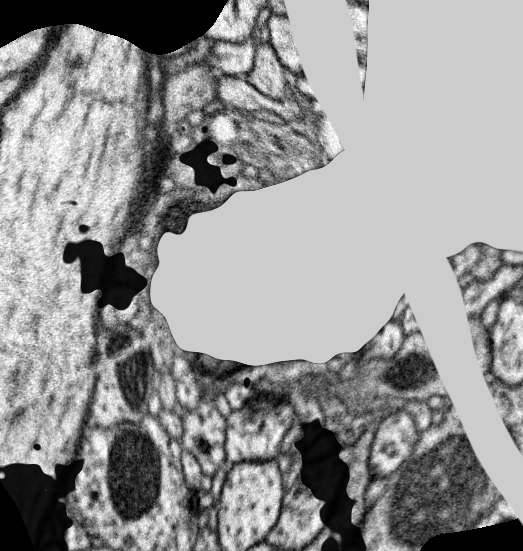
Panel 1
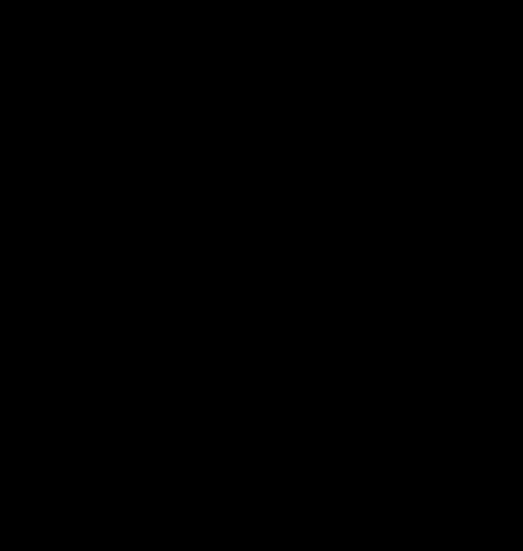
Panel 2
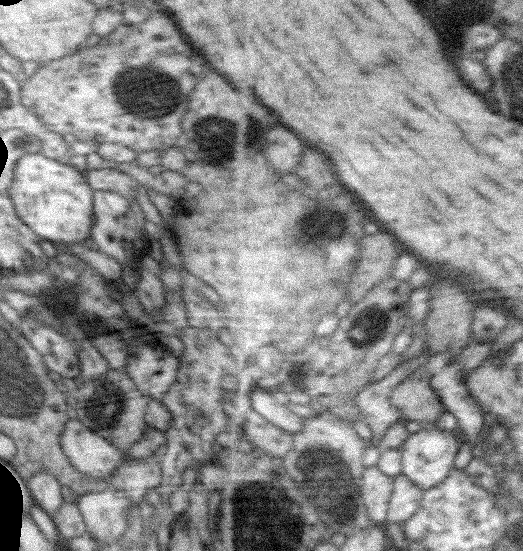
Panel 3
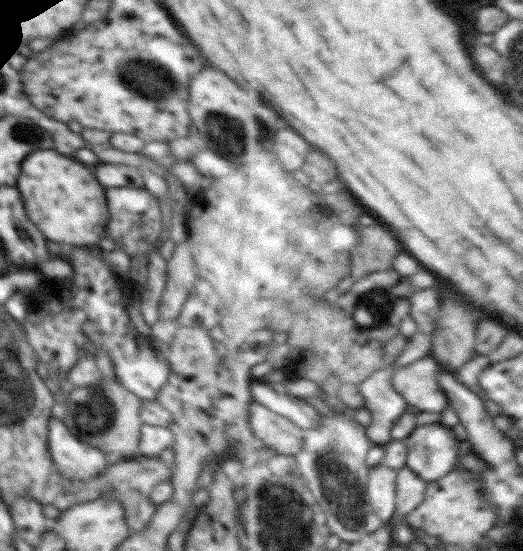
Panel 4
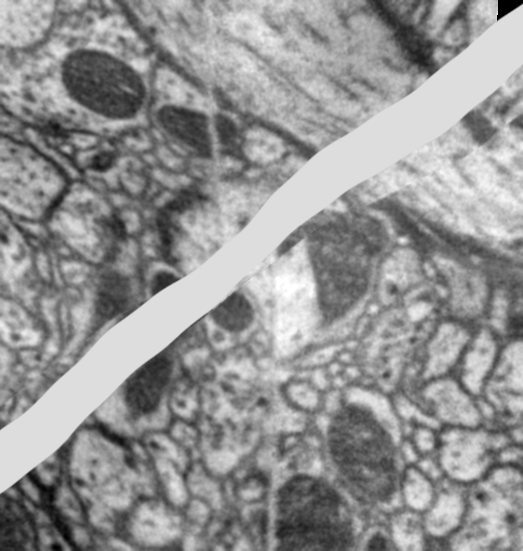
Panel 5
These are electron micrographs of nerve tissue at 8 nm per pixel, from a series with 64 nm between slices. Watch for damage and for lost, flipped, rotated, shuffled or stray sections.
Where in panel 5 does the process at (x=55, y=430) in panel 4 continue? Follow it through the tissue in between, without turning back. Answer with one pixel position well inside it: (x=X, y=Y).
(x=105, y=474)

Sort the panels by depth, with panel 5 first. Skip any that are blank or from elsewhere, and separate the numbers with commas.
5, 1, 3, 4

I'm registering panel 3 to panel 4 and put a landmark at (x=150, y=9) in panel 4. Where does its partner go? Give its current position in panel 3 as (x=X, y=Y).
(x=158, y=24)

